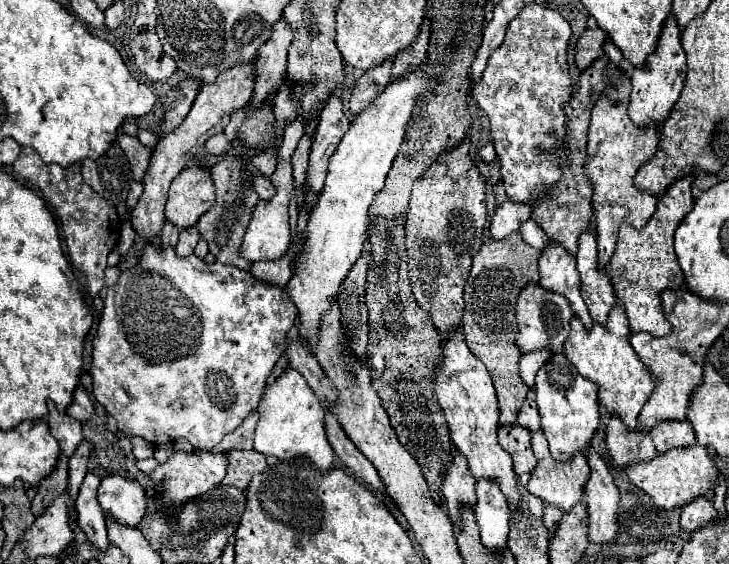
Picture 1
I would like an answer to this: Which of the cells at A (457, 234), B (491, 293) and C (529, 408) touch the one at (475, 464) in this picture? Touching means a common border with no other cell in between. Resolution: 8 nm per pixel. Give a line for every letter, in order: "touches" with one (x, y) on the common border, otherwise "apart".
A: touches (449, 333)
B: touches (487, 371)
C: apart

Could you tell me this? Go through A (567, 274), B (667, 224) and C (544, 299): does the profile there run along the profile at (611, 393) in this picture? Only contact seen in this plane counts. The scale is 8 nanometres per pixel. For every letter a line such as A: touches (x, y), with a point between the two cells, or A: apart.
A: touches (583, 322)
B: touches (626, 316)
C: touches (568, 333)

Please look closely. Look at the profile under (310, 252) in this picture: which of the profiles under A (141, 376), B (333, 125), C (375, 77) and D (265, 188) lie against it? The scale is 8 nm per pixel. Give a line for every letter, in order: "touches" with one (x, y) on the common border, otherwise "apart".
A: touches (292, 302)
B: touches (332, 155)
C: touches (373, 100)
D: apart

